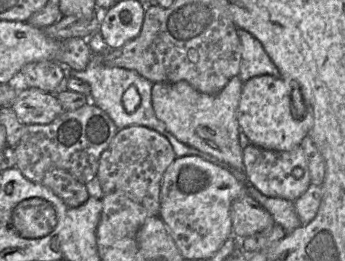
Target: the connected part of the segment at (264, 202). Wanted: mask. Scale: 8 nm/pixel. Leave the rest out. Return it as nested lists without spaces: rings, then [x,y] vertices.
[[[247,185],[247,193],[271,214],[275,223],[285,229],[286,234],[301,226],[294,202],[282,198],[268,197],[252,185]]]

